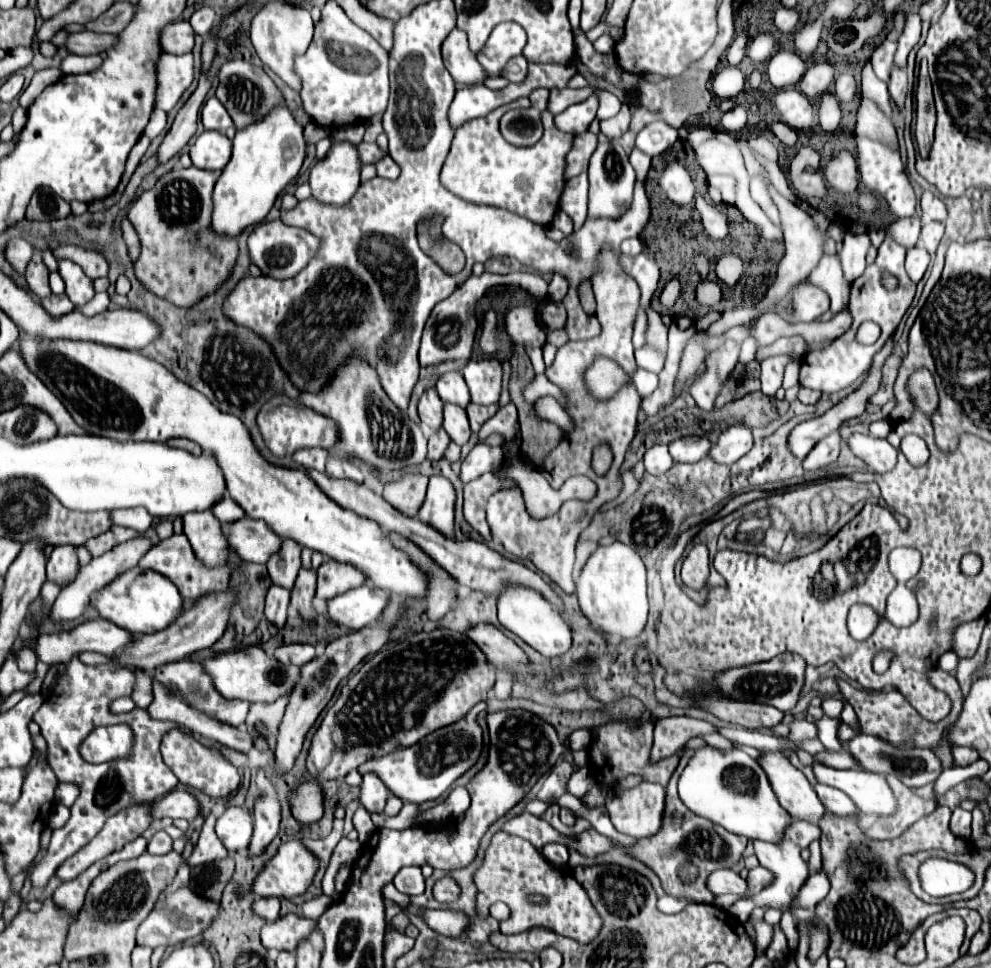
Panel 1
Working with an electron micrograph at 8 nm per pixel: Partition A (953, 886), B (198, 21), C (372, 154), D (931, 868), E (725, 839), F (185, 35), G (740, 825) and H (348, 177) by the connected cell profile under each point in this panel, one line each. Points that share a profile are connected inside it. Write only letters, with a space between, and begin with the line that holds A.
A D
B
C
E
F
G
H

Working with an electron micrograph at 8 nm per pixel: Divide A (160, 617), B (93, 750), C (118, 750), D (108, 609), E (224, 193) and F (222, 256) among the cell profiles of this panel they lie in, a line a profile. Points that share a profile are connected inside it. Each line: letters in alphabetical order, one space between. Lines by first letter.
A D
B C
E
F

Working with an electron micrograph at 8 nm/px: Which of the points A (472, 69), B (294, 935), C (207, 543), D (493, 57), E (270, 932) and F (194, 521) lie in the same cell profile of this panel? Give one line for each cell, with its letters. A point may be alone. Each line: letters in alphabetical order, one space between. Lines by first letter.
A
B E
C F
D

